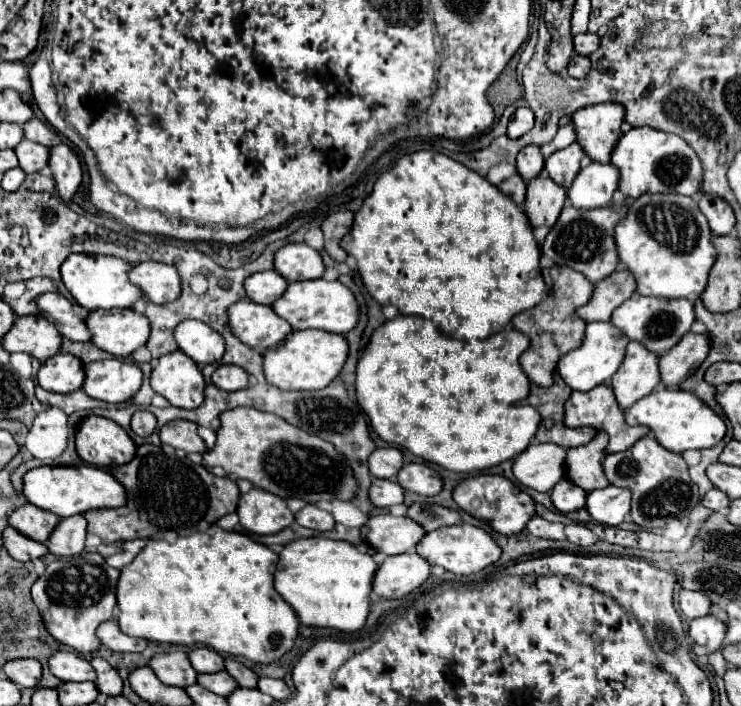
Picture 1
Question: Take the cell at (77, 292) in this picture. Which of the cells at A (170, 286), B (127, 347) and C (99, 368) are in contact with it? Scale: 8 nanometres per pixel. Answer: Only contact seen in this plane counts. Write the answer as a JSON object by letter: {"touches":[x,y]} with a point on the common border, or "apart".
{"A":{"touches":[132,282]},"B":{"touches":[110,308]},"C":"apart"}

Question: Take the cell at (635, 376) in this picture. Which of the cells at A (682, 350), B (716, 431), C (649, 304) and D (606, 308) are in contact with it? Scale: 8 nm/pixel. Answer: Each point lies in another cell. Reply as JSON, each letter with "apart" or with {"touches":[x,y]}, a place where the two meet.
{"A":{"touches":[659,371]},"B":{"touches":[642,397]},"C":{"touches":[646,347]},"D":"apart"}

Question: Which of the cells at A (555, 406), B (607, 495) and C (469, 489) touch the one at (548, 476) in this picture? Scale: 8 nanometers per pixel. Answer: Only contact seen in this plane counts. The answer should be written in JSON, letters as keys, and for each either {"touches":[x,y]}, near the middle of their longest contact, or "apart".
{"A":{"touches":[550,442]},"B":"apart","C":{"touches":[521,486]}}

